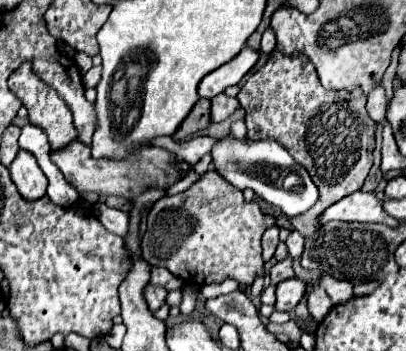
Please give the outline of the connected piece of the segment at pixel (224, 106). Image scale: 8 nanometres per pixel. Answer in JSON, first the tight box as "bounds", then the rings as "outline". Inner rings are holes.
{"bounds":[211,93,239,123],"outline":[[[225,93],[213,97],[211,101],[211,121],[213,123],[219,123],[219,121],[225,121],[229,119],[235,111],[239,109],[239,103],[235,97],[227,97]]]}

